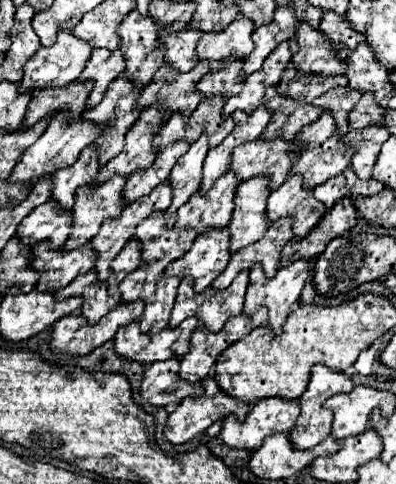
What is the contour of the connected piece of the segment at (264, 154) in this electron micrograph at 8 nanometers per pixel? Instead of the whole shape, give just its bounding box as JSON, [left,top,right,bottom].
[229,139,293,191]

